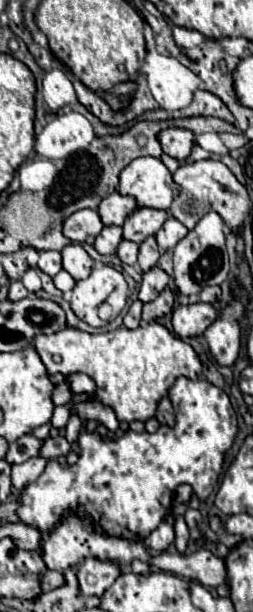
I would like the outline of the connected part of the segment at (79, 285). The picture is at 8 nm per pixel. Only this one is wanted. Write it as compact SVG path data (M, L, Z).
M94 265L92 273L76 281L76 287L72 289L72 311L76 317L86 321L92 327L102 327L104 321L98 317L98 307L108 301L118 315L128 299L128 283L124 275L114 269L112 265Z

